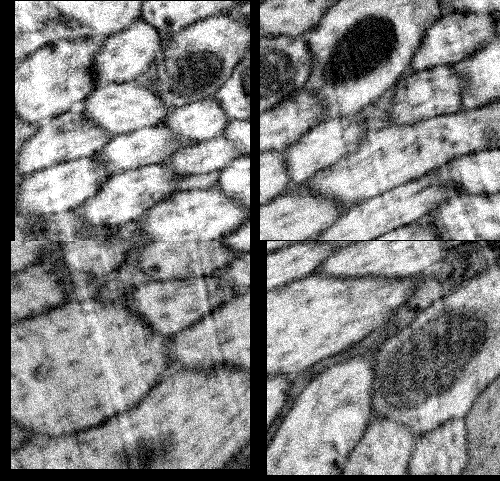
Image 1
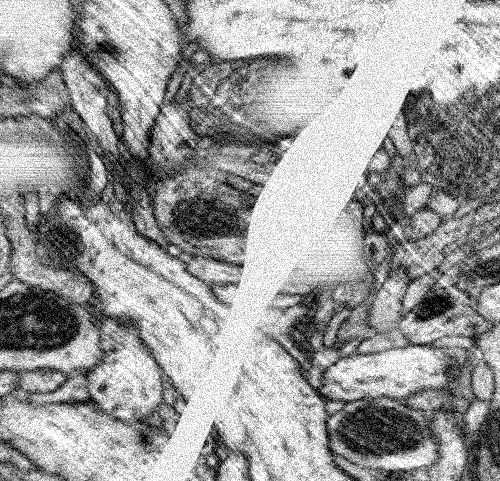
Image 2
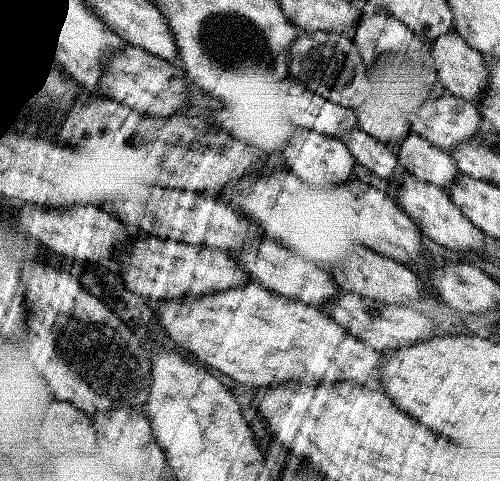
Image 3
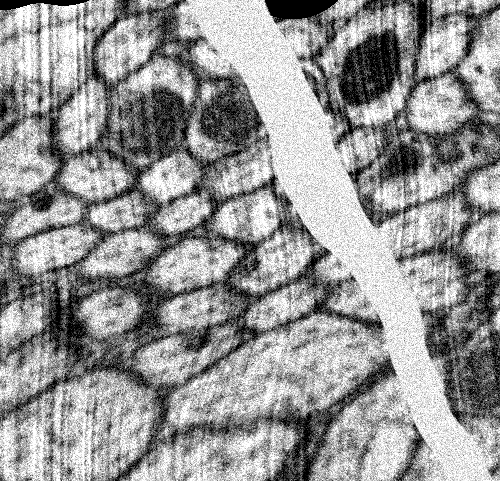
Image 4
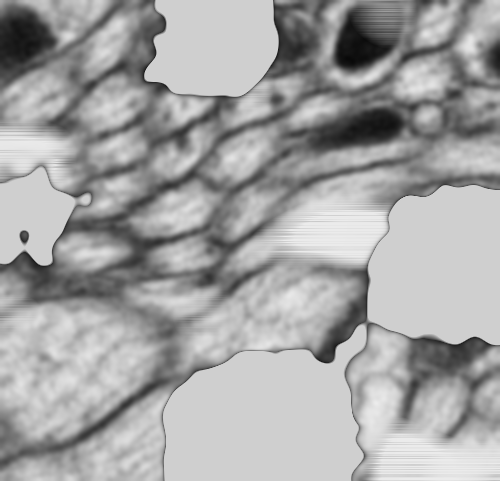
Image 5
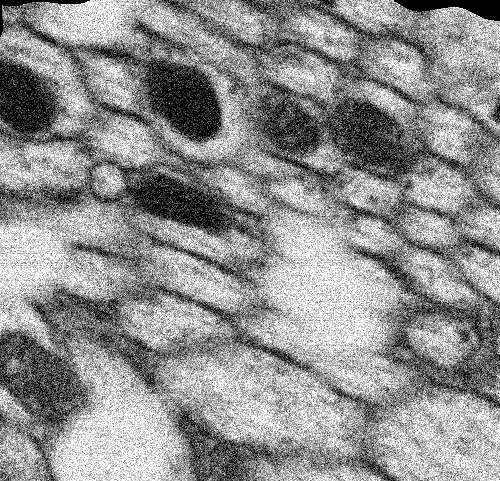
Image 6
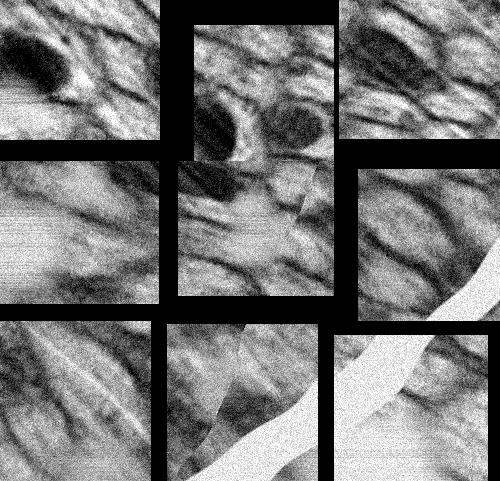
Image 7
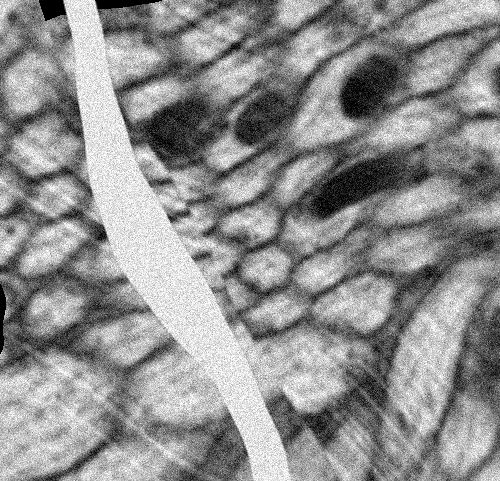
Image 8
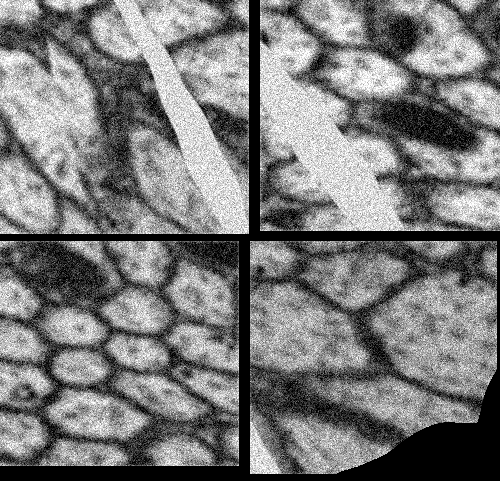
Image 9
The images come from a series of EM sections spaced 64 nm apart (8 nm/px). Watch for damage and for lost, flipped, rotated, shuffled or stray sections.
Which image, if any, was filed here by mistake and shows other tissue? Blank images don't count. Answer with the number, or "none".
2

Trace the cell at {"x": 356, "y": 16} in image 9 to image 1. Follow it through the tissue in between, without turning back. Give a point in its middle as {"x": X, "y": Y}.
{"x": 454, "y": 37}

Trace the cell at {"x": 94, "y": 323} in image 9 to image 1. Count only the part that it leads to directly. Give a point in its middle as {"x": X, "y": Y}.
{"x": 195, "y": 121}

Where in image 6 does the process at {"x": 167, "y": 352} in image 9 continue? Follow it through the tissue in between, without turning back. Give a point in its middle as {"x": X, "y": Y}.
{"x": 425, "y": 229}

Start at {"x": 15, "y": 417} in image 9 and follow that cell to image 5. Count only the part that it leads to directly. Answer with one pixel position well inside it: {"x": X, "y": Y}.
{"x": 243, "y": 213}

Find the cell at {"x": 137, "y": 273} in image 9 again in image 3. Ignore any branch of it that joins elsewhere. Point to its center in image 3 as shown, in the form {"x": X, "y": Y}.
{"x": 465, "y": 73}

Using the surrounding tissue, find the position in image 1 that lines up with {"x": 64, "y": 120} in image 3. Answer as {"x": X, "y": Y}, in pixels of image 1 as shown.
{"x": 480, "y": 135}

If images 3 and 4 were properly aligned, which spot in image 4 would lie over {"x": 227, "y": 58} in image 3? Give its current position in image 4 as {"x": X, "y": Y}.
{"x": 382, "y": 75}

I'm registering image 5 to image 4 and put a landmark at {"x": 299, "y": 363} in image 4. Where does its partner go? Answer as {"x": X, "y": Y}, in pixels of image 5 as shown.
{"x": 281, "y": 308}

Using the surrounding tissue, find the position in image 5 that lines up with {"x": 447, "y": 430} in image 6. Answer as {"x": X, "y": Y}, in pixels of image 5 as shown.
{"x": 60, "y": 347}

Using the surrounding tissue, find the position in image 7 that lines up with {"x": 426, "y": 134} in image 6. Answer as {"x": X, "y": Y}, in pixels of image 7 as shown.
{"x": 437, "y": 57}

